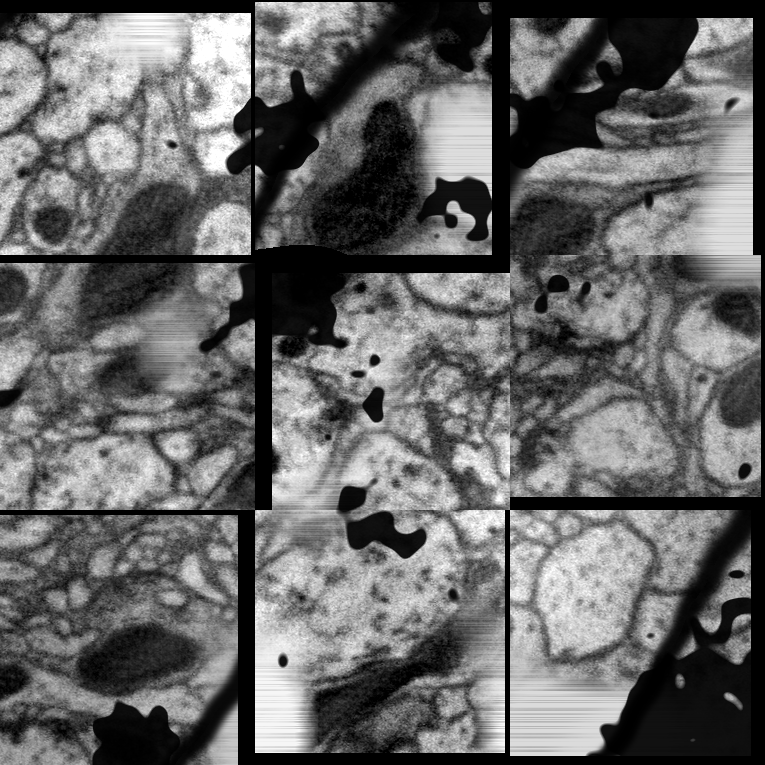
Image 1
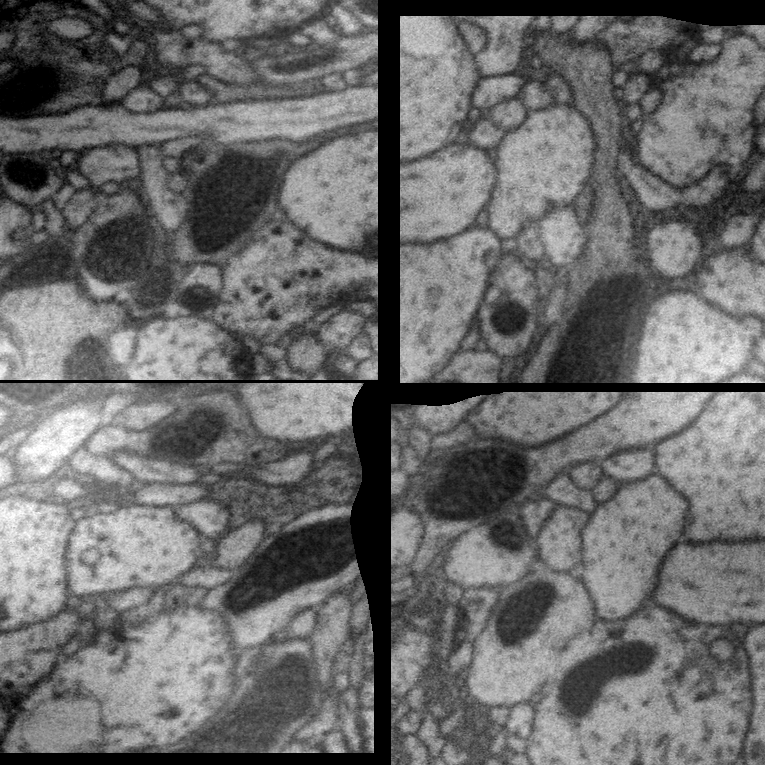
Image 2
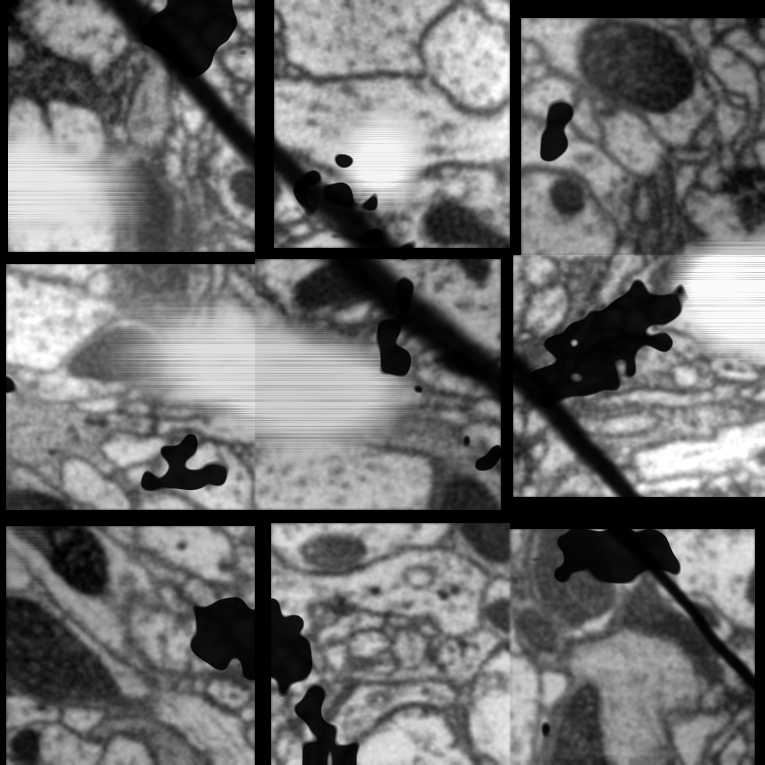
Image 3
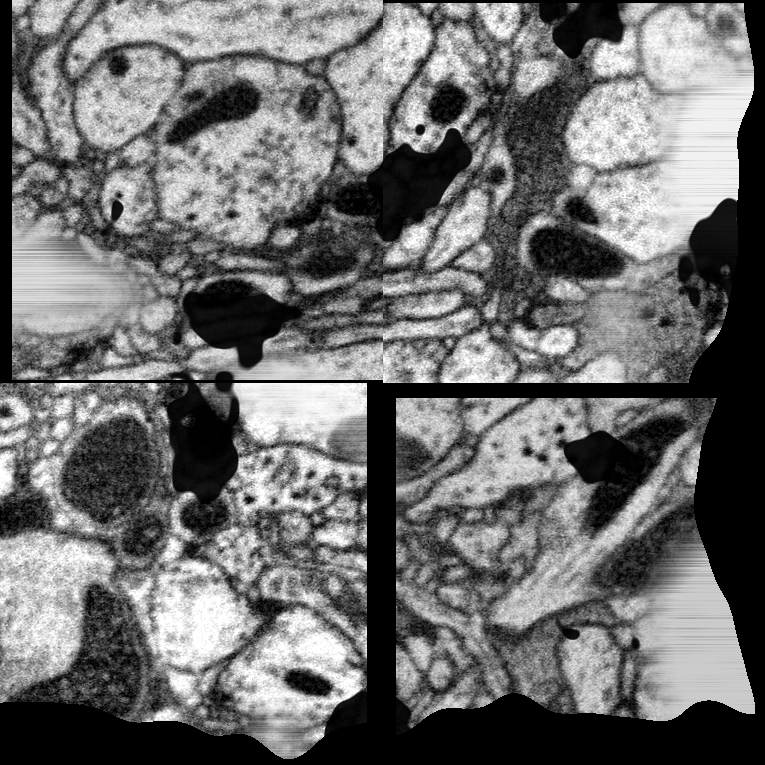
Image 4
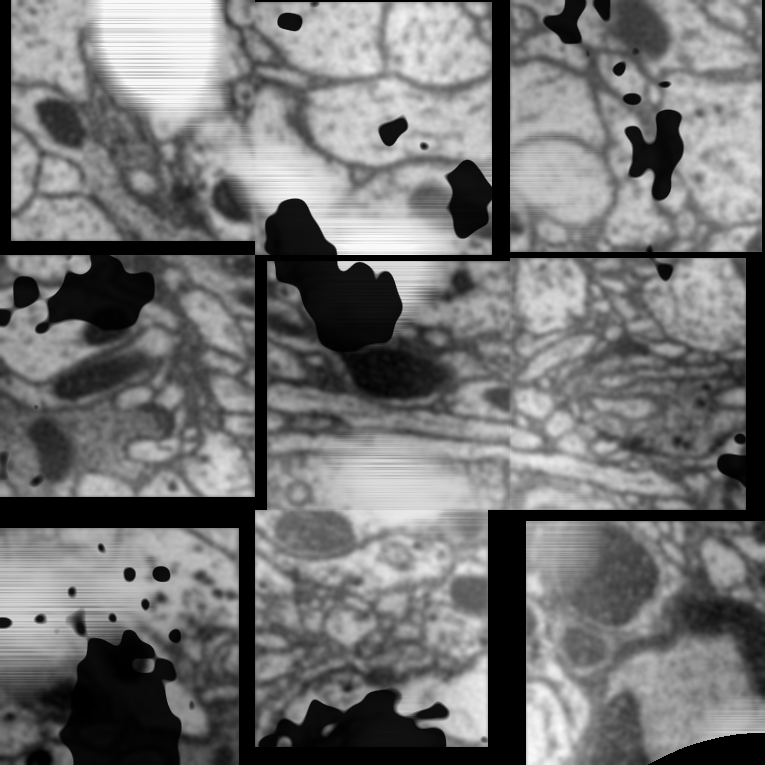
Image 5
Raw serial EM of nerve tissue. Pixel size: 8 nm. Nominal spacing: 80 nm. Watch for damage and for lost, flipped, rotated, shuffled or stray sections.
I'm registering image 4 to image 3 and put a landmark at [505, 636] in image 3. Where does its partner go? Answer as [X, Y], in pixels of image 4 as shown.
[202, 538]

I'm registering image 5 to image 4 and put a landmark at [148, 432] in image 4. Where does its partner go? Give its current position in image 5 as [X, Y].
[565, 538]

